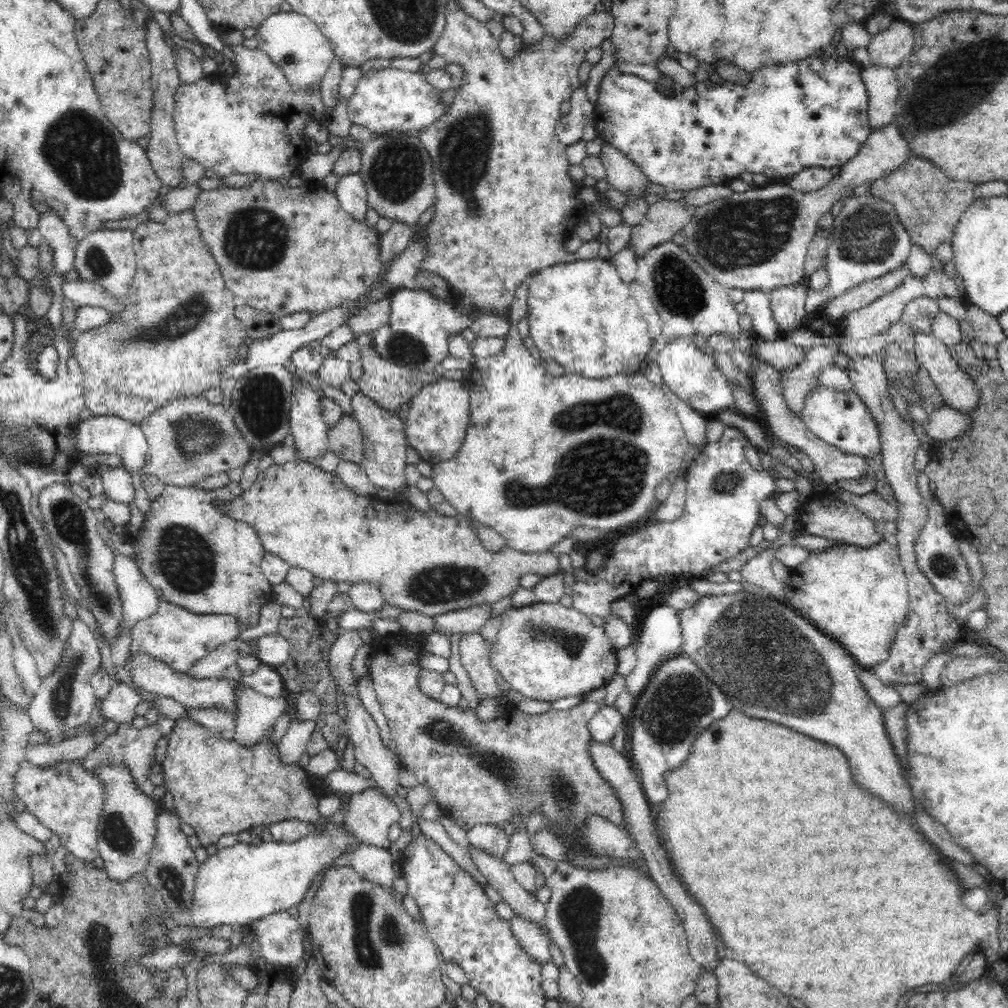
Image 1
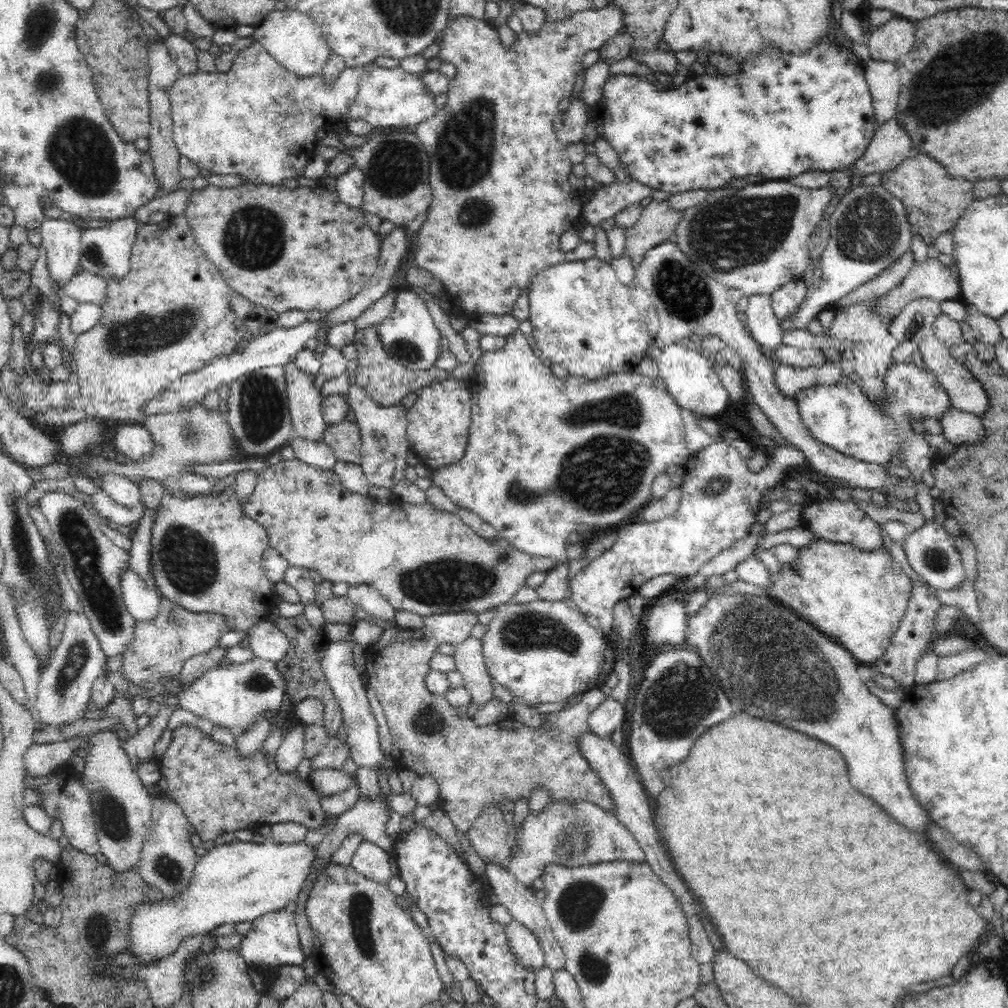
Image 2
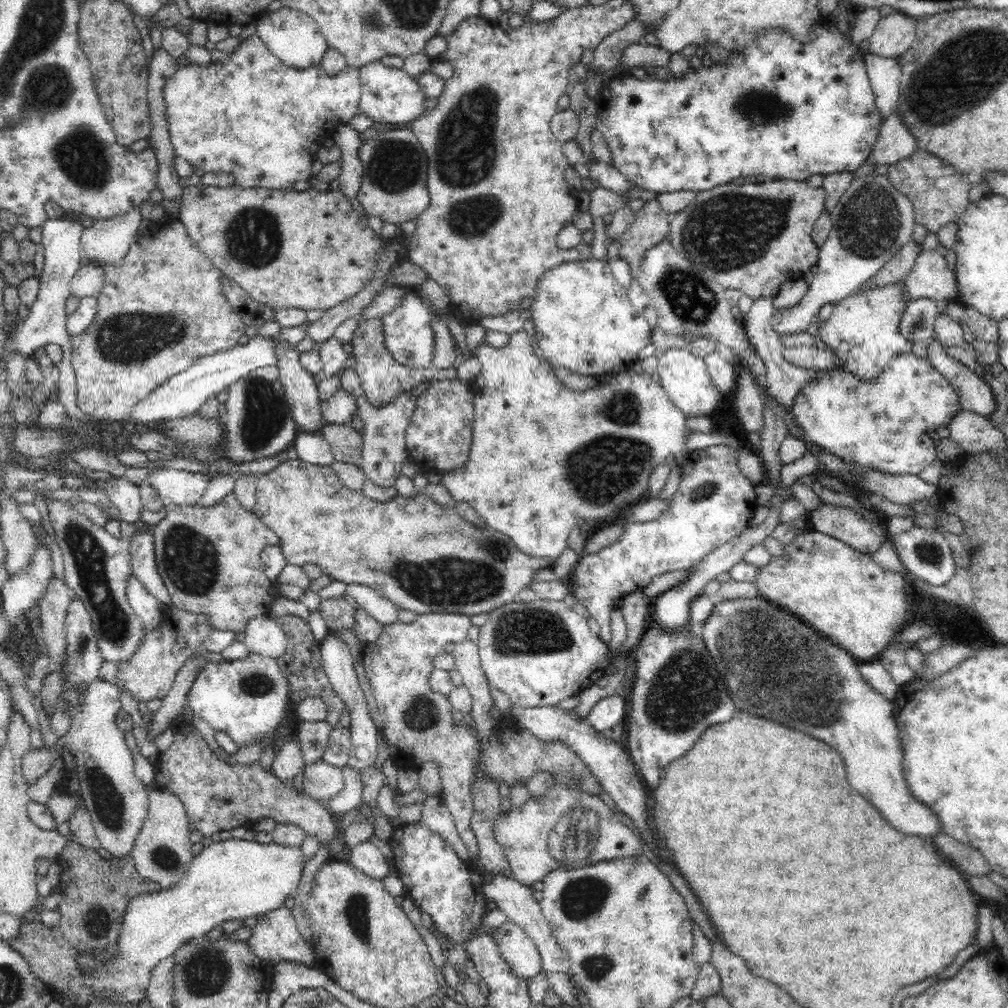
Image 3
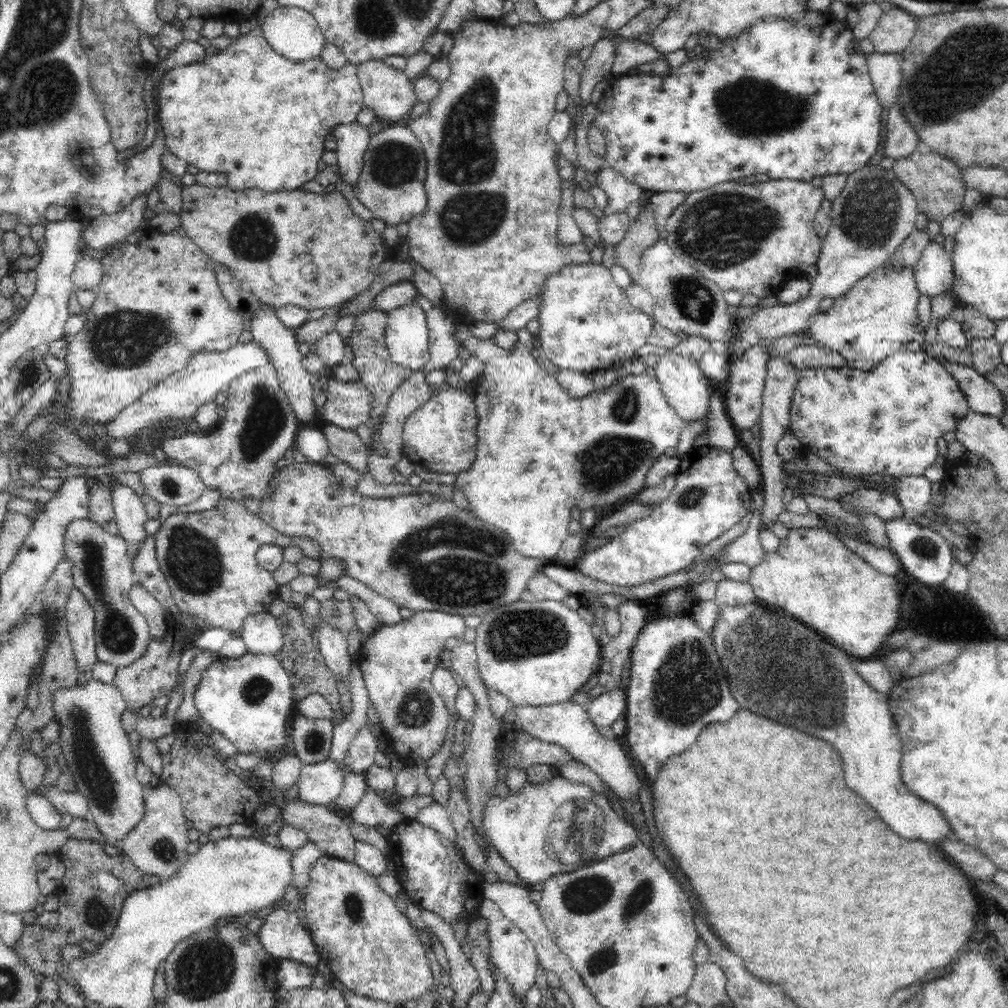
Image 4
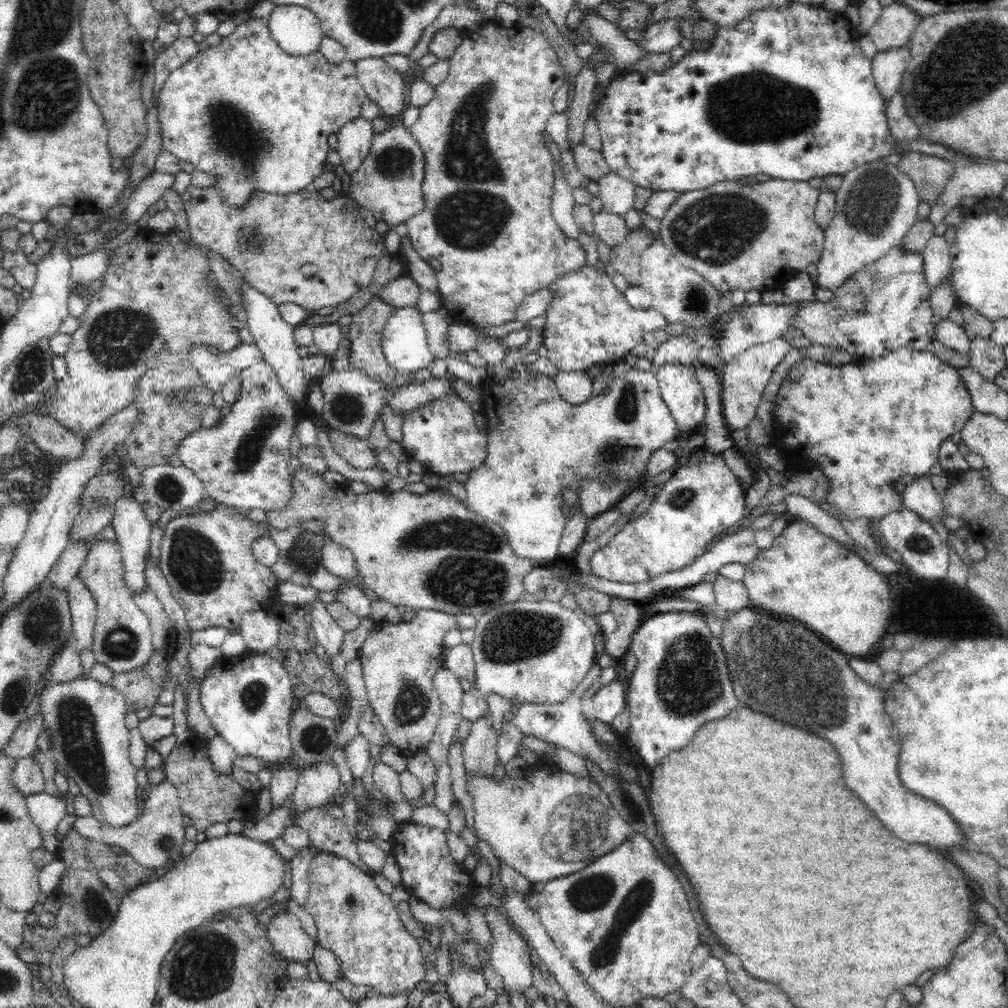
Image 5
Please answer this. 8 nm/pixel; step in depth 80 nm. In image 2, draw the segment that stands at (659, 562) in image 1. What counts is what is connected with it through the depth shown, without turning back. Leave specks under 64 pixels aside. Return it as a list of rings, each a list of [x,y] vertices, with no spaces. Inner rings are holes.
[[[726,429],[722,431],[720,438],[721,440],[713,442],[698,453],[691,454],[684,465],[686,476],[681,484],[682,502],[676,513],[656,522],[635,521],[620,526],[611,548],[592,560],[582,572],[578,572],[572,580],[569,580],[569,588],[572,591],[570,597],[576,603],[576,608],[585,616],[596,616],[601,624],[600,629],[606,637],[610,635],[614,624],[613,608],[617,602],[627,599],[636,593],[642,584],[660,575],[675,575],[678,578],[696,576],[709,560],[749,535],[752,524],[758,520],[756,516],[761,511],[765,492],[780,486],[786,479],[787,470],[800,468],[805,462],[805,457],[798,448],[784,444],[776,446],[773,452],[769,453],[768,466],[762,473],[755,474],[748,469],[747,460],[743,459],[733,446],[733,441],[744,439],[740,431]]]

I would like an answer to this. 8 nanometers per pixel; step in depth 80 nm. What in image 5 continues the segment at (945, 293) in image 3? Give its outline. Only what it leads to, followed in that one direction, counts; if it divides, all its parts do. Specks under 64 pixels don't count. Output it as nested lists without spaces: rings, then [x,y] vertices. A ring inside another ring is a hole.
[[[934,235],[920,254],[924,283],[930,291],[950,279],[952,261],[949,248],[944,237]]]

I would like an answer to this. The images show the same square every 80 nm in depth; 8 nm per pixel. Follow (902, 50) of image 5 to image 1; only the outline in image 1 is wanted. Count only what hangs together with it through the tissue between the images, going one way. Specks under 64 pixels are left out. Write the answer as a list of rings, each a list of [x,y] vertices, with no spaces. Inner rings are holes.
[[[871,65],[861,71],[861,79],[868,94],[868,110],[866,110],[868,127],[870,132],[880,130],[890,125],[896,114],[899,88],[894,69]]]

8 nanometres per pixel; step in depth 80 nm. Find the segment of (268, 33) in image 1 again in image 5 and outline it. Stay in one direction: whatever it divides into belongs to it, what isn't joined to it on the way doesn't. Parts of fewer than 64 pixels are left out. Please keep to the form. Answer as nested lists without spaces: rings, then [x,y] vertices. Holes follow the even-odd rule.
[[[277,6],[267,26],[276,45],[290,56],[318,51],[325,37],[315,14],[300,6]]]

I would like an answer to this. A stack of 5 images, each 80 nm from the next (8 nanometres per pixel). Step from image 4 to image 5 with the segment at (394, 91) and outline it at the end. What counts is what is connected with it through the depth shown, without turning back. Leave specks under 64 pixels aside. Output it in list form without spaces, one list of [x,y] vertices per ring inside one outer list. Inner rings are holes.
[[[379,58],[357,60],[355,69],[367,99],[374,102],[382,114],[398,116],[406,110],[407,90],[403,73]]]

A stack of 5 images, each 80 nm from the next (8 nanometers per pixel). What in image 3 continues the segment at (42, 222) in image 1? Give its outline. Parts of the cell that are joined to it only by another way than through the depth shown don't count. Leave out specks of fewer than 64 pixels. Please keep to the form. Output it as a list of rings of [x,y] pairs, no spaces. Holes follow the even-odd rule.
[[[50,218],[44,221],[41,226],[41,243],[45,248],[44,270],[41,274],[40,288],[36,302],[29,308],[29,315],[23,323],[20,323],[18,331],[8,338],[4,345],[5,356],[8,356],[12,350],[18,350],[20,354],[32,356],[34,351],[40,346],[47,344],[58,344],[63,352],[63,359],[60,360],[57,368],[60,372],[58,380],[58,391],[60,402],[63,403],[64,409],[67,410],[74,419],[81,419],[88,422],[92,417],[84,414],[77,406],[77,386],[75,379],[75,370],[71,363],[71,336],[66,328],[67,314],[64,309],[64,302],[70,296],[68,290],[72,277],[84,263],[83,250],[81,247],[81,235],[83,227],[78,222],[68,219],[58,220]]]

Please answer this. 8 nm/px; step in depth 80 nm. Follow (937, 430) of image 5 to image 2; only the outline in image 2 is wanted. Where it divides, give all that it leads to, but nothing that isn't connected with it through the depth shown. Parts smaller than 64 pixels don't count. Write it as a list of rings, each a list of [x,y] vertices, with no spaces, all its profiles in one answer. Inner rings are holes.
[[[911,359],[908,363],[890,365],[884,382],[885,401],[881,409],[872,405],[860,387],[846,376],[836,385],[814,385],[802,389],[795,401],[803,423],[816,440],[845,456],[882,467],[902,455],[906,469],[910,469],[915,480],[920,480],[924,472],[931,469],[933,457],[923,436],[914,433],[908,422],[910,416],[914,420],[920,420],[922,416],[940,418],[951,407],[948,395],[930,369],[918,369]]]

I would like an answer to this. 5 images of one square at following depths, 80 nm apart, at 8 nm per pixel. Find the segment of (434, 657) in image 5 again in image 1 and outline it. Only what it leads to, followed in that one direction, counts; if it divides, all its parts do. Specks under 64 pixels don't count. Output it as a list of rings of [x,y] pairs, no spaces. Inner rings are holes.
[[[476,604],[476,606],[447,612],[435,617],[437,632],[445,634],[468,634],[479,632],[491,617],[493,604]],[[390,635],[380,640],[377,648],[372,649],[373,663],[371,664],[370,675],[373,680],[373,688],[377,701],[382,710],[382,714],[386,718],[388,728],[390,729],[390,745],[387,748],[390,748],[390,750],[397,756],[397,759],[402,766],[409,769],[415,775],[419,784],[430,790],[433,798],[439,802],[441,808],[444,810],[444,816],[450,817],[456,822],[456,824],[458,824],[458,826],[461,826],[466,830],[476,825],[494,825],[494,827],[498,827],[498,829],[504,829],[504,825],[507,822],[512,824],[514,816],[520,816],[522,820],[525,820],[532,814],[532,810],[540,810],[546,827],[548,827],[548,831],[552,831],[552,833],[554,833],[554,835],[566,845],[568,852],[566,852],[564,860],[568,861],[568,863],[578,868],[607,869],[608,867],[617,867],[620,865],[620,867],[639,869],[638,866],[635,866],[635,862],[631,858],[598,856],[593,852],[589,852],[589,850],[579,842],[585,828],[587,827],[587,824],[585,824],[586,819],[590,815],[598,815],[604,817],[604,819],[612,823],[612,825],[624,829],[624,831],[628,833],[628,837],[630,837],[630,839],[634,841],[634,845],[636,845],[635,838],[631,836],[629,826],[627,825],[627,822],[625,822],[623,806],[616,796],[616,791],[604,780],[604,777],[598,772],[598,770],[596,770],[590,754],[590,743],[592,737],[588,731],[587,725],[600,710],[598,703],[594,703],[594,701],[582,701],[580,704],[565,711],[556,711],[555,709],[550,708],[546,712],[535,715],[523,713],[520,709],[517,709],[516,706],[510,703],[508,707],[504,707],[504,710],[499,714],[500,716],[496,716],[493,719],[484,722],[479,719],[475,710],[471,710],[470,708],[462,710],[459,707],[449,707],[446,703],[442,703],[442,701],[439,701],[438,699],[426,697],[426,695],[418,689],[418,672],[422,669],[418,664],[420,664],[420,651],[422,650],[422,647],[414,647],[413,649],[412,647],[405,648],[403,645],[400,645],[399,641],[396,641],[395,635]]]

